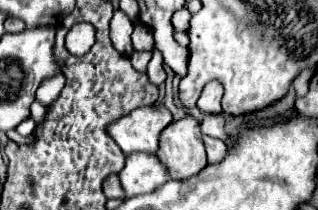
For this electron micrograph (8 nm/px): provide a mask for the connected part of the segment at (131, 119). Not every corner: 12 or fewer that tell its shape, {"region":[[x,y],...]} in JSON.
{"region":[[140,107],[108,125],[126,155],[154,155],[172,115]]}

